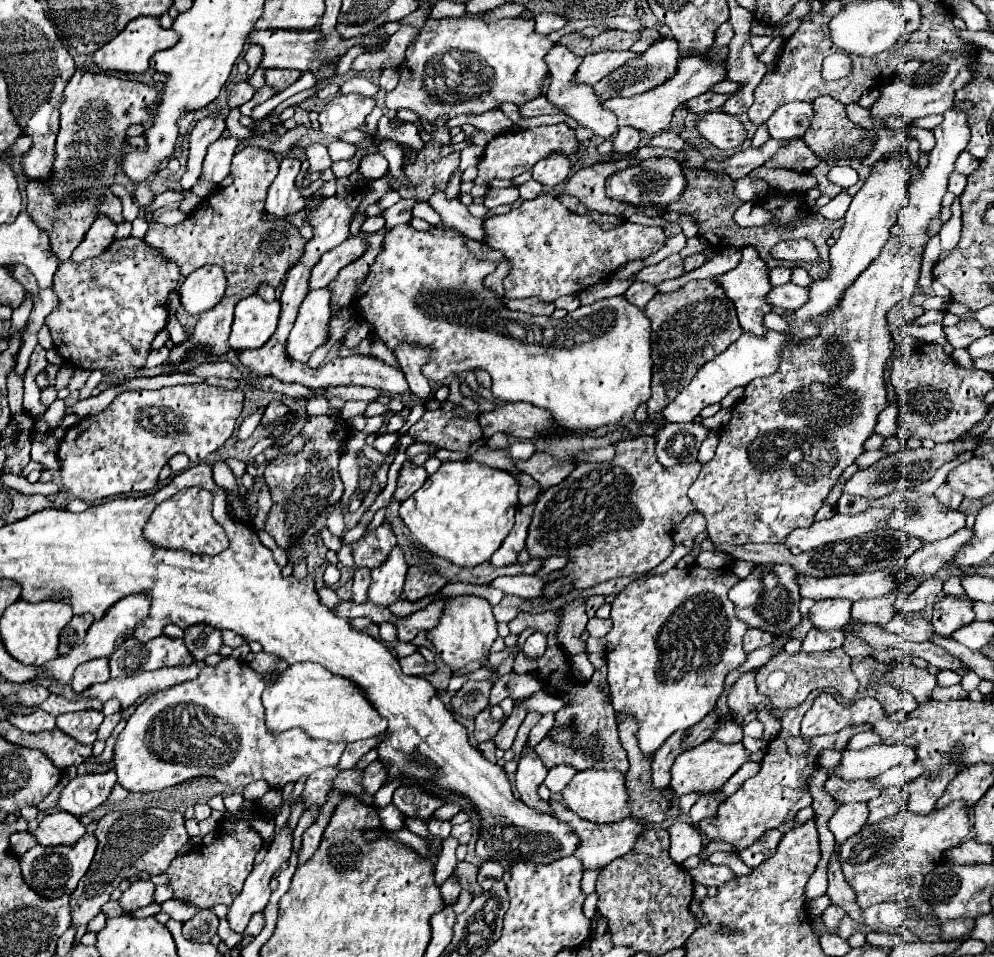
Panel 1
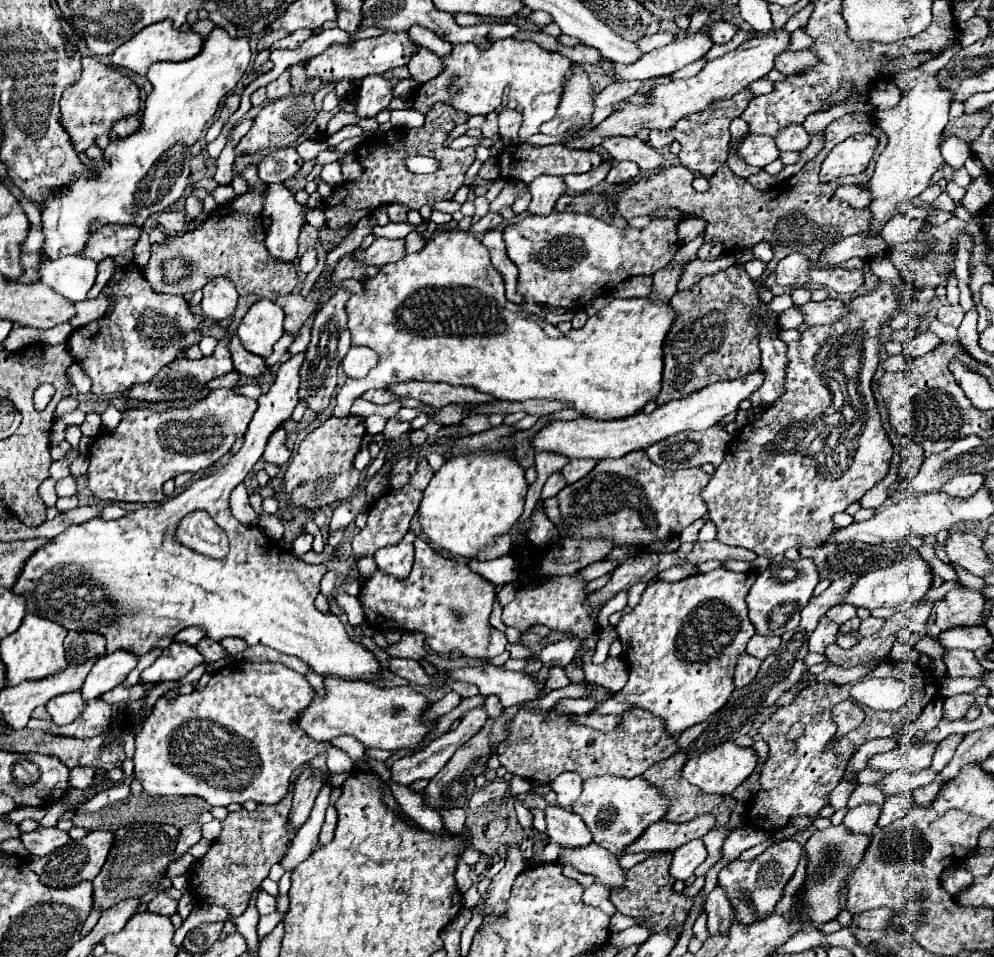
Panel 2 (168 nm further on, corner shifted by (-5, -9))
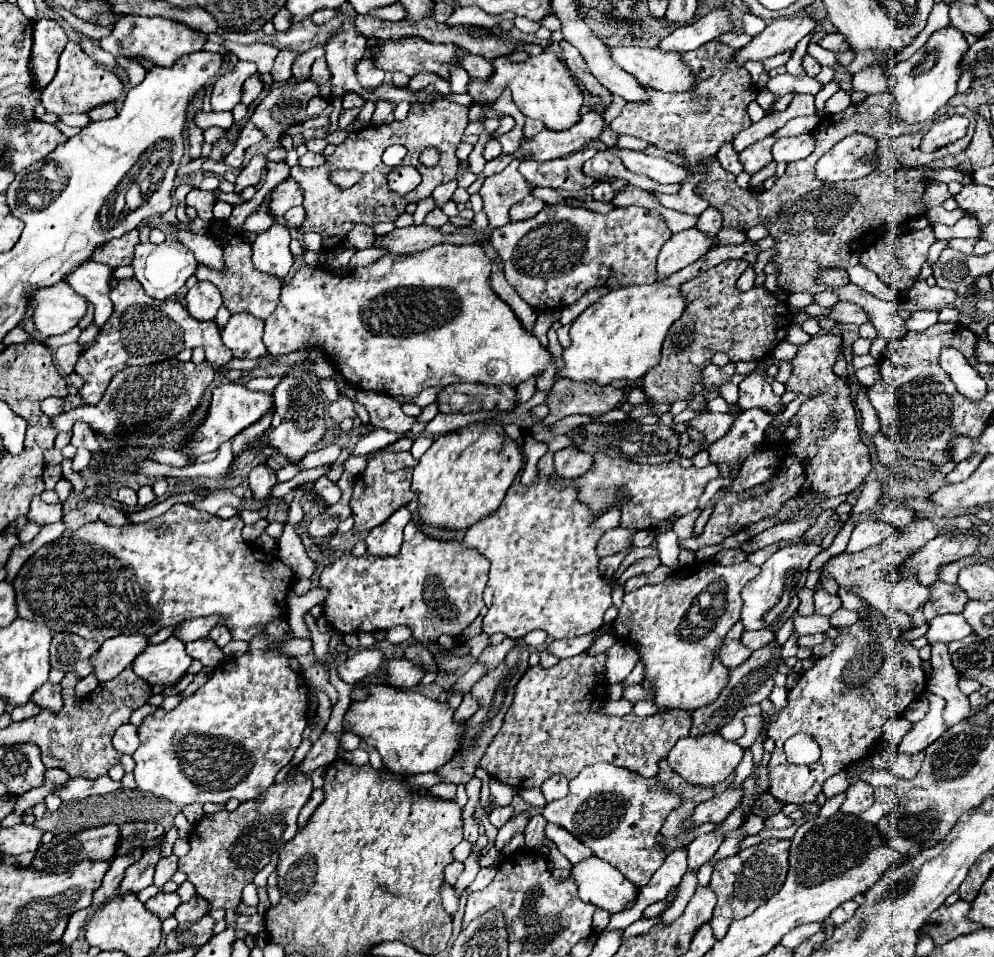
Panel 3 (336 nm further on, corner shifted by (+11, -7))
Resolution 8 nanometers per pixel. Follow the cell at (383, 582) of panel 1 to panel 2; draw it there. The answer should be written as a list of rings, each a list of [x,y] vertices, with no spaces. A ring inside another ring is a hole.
[[[408,530],[404,534],[404,538],[400,540],[400,544],[380,548],[374,554],[378,568],[382,572],[388,572],[388,574],[398,576],[398,578],[408,576],[408,572],[412,570],[412,562],[414,562],[414,544],[412,544],[414,538],[416,538],[416,532]]]

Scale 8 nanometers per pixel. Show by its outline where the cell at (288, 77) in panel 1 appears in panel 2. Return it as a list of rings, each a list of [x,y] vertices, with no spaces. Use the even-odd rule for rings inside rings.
[[[300,62],[300,64],[292,66],[292,68],[288,68],[290,70],[290,76],[292,76],[292,92],[306,92],[306,86],[310,84],[310,78],[306,76],[304,66],[306,64]]]

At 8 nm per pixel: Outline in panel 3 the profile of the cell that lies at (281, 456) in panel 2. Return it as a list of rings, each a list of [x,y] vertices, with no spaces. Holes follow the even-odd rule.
[[[266,462],[256,464],[250,470],[248,480],[250,480],[250,488],[254,492],[254,498],[266,500],[266,498],[270,498],[270,488],[276,484],[276,472]]]

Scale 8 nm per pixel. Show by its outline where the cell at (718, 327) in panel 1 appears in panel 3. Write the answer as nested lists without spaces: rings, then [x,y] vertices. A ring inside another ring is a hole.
[[[728,260],[712,270],[684,282],[680,286],[688,306],[678,318],[662,344],[660,362],[644,376],[644,394],[648,402],[678,402],[688,400],[694,388],[700,386],[700,370],[710,364],[716,352],[730,356],[730,362],[752,362],[768,356],[780,340],[784,340],[788,326],[792,324],[792,314],[786,302],[776,300],[768,290],[752,288],[748,292],[738,292],[734,288],[738,276],[744,272],[748,262]]]

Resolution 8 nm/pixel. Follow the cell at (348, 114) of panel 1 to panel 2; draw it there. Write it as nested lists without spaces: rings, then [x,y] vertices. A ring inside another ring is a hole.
[[[366,76],[362,78],[360,84],[356,114],[362,118],[376,116],[380,110],[384,110],[390,104],[390,100],[392,100],[392,82],[386,80],[384,76]]]

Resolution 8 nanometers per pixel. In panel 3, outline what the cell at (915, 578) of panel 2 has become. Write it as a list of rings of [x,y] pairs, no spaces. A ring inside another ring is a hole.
[[[948,532],[932,538],[926,546],[912,552],[898,570],[900,578],[916,576],[922,586],[930,586],[938,580],[936,570],[940,564],[954,562],[962,556],[970,556],[978,548],[978,538],[970,532]]]

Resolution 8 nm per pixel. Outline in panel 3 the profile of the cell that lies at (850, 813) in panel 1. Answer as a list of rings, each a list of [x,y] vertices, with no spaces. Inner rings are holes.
[[[858,780],[856,784],[852,784],[846,792],[846,800],[840,806],[840,812],[844,814],[862,814],[864,810],[868,810],[874,802],[874,794],[872,794],[872,786]]]

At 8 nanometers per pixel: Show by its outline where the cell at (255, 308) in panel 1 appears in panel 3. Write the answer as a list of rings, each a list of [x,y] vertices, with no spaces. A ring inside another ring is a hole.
[[[248,312],[232,314],[222,330],[222,342],[232,350],[234,358],[258,358],[266,352],[262,342],[262,328],[264,320]]]

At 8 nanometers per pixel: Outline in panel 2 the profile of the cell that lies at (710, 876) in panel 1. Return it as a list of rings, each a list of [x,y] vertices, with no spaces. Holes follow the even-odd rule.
[[[716,886],[708,894],[704,912],[708,914],[708,936],[726,934],[730,930],[730,926],[732,926],[732,904],[720,886]]]

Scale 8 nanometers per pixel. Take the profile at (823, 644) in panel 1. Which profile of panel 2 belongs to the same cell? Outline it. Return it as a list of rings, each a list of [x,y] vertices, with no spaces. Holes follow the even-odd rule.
[[[822,616],[816,630],[812,632],[812,636],[808,640],[808,650],[822,654],[828,644],[836,642],[836,632],[838,632],[838,624],[834,624],[826,616]]]

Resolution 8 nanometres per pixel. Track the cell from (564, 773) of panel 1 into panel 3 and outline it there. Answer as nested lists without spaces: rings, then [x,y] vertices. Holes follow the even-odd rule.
[[[550,776],[550,778],[540,786],[540,790],[542,790],[542,794],[544,794],[544,798],[546,798],[548,802],[560,800],[560,798],[564,798],[564,796],[568,794],[568,778],[564,778],[564,776]]]

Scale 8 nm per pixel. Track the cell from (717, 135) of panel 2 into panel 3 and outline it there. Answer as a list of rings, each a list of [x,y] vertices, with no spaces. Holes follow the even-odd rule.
[[[708,42],[698,50],[692,50],[682,56],[682,62],[696,74],[696,82],[692,90],[682,94],[668,94],[662,90],[650,90],[644,86],[648,94],[648,102],[626,102],[622,114],[612,120],[610,128],[616,134],[630,134],[648,144],[656,144],[664,152],[678,152],[678,156],[692,168],[698,160],[714,156],[718,148],[734,140],[734,136],[752,124],[746,106],[756,98],[758,88],[754,86],[746,68],[728,68],[732,62],[734,50],[730,46]]]

